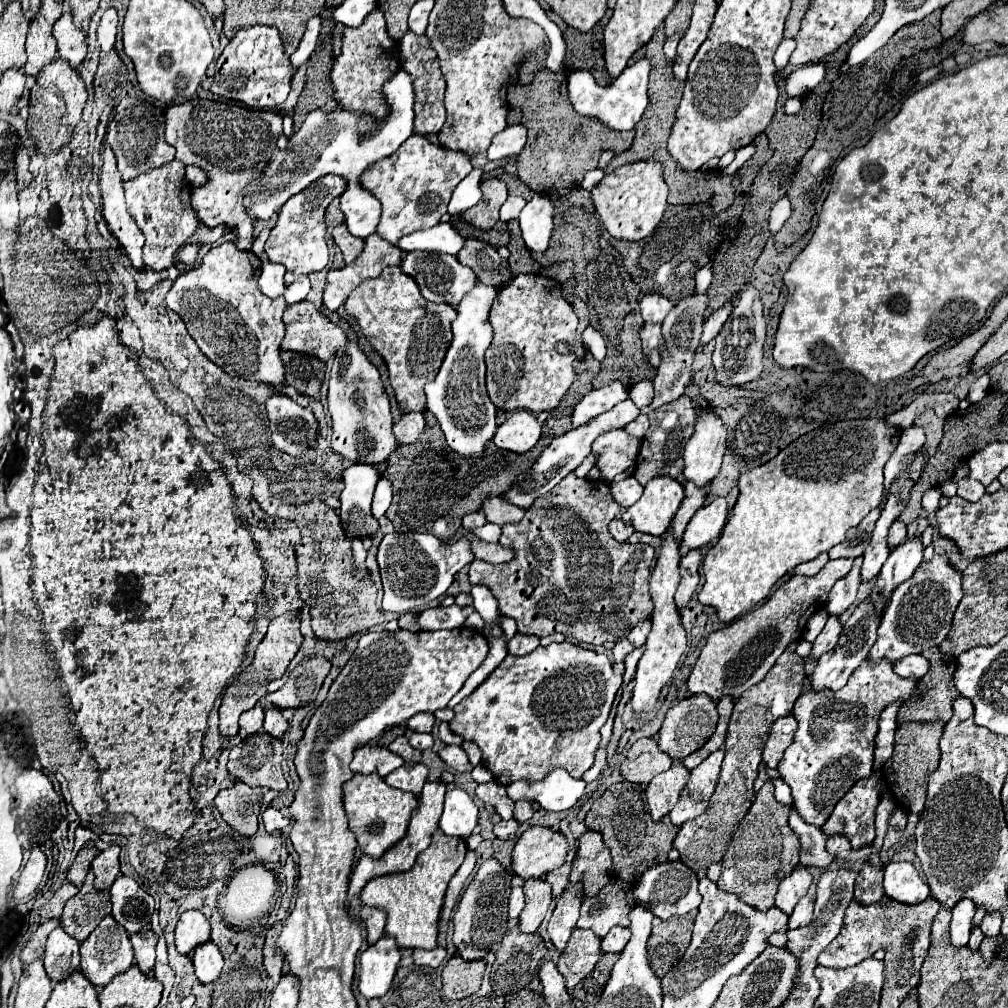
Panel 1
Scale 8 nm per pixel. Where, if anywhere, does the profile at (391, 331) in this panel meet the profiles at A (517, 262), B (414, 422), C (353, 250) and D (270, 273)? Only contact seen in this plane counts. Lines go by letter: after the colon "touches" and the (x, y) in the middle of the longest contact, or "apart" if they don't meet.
A: apart
B: touches (415, 411)
C: apart
D: apart

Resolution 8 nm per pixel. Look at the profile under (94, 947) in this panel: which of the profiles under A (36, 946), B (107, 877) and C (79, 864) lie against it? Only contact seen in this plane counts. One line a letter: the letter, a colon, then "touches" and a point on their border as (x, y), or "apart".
A: apart
B: apart
C: apart

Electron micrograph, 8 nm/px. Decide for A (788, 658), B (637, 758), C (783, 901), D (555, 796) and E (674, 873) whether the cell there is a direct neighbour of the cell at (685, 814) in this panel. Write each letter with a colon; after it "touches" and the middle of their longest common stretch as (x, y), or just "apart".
A: touches (712, 793)
B: apart
C: apart
D: apart
E: apart

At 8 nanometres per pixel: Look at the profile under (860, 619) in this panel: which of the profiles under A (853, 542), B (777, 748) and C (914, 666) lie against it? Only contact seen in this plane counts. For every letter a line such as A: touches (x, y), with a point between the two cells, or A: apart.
A: apart
B: apart
C: apart

